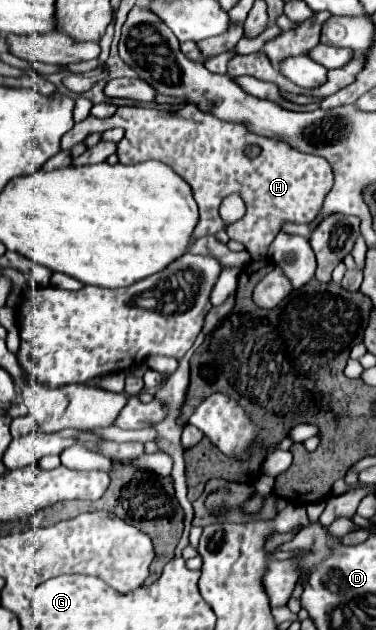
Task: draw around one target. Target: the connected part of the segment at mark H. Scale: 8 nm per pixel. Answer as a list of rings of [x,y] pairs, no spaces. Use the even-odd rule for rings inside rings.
[[[184,104],[174,112],[142,106],[120,106],[114,116],[104,120],[88,116],[86,120],[76,122],[74,128],[64,134],[62,150],[70,150],[92,132],[103,133],[114,126],[122,126],[126,130],[122,142],[118,142],[118,158],[122,164],[158,160],[168,164],[182,180],[190,184],[200,210],[194,238],[216,234],[224,226],[218,214],[220,202],[228,194],[240,194],[246,204],[246,214],[236,224],[226,226],[226,232],[230,240],[244,244],[244,248],[252,254],[252,260],[266,258],[268,246],[280,232],[282,222],[290,220],[296,224],[310,224],[332,186],[332,170],[324,158],[302,154],[290,144],[274,138],[250,134],[246,126],[214,118],[204,110],[198,110],[194,104]],[[248,146],[258,146],[260,154],[248,156]]]

